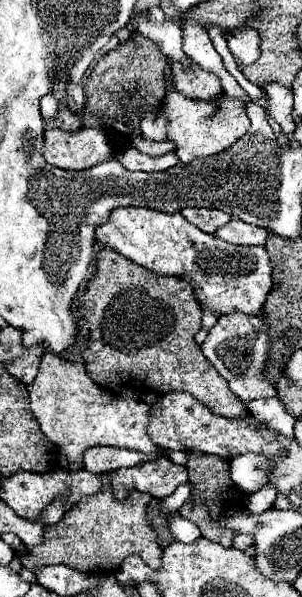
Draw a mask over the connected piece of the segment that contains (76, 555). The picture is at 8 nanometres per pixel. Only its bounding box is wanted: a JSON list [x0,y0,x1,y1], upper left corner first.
[16,475,162,573]

